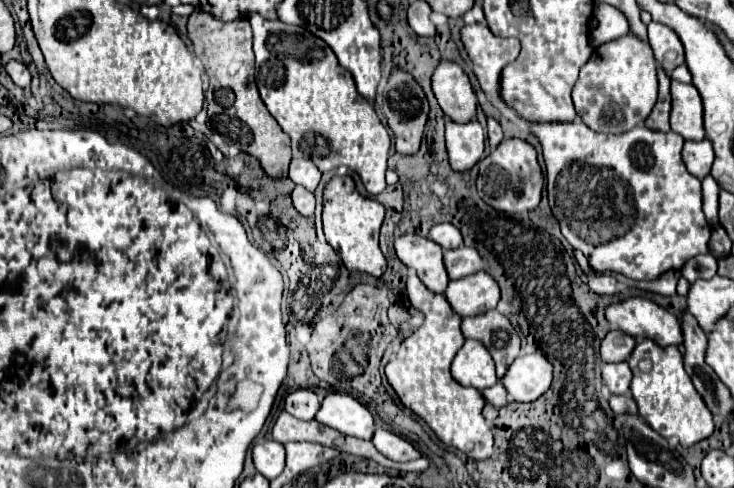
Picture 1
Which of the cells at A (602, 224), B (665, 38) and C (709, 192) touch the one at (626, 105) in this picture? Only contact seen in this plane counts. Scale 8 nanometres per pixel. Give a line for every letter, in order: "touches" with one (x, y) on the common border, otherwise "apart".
A: touches (606, 132)
B: touches (653, 52)
C: apart

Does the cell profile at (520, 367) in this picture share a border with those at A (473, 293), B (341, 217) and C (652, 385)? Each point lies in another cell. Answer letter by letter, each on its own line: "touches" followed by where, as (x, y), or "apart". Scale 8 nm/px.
A: apart
B: apart
C: apart

